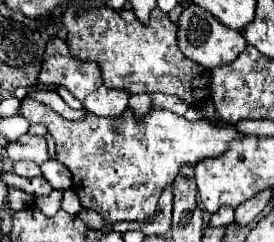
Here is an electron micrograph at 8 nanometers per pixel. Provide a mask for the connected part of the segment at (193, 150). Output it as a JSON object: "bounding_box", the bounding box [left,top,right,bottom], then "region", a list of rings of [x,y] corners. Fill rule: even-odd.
{"bounding_box":[18,98,244,224],"region":[[[24,98],[20,102],[18,114],[24,116],[30,124],[42,124],[52,134],[58,148],[58,160],[72,172],[72,188],[78,194],[82,208],[98,212],[108,224],[116,224],[124,220],[140,222],[150,218],[156,212],[156,204],[164,186],[170,184],[170,178],[178,176],[182,164],[196,164],[202,158],[220,156],[232,140],[244,136],[236,132],[232,126],[216,128],[206,118],[188,122],[186,118],[176,116],[170,110],[152,110],[152,114],[146,114],[144,118],[136,118],[128,108],[124,110],[124,114],[116,118],[94,116],[88,112],[82,120],[64,120],[50,106]]]}

